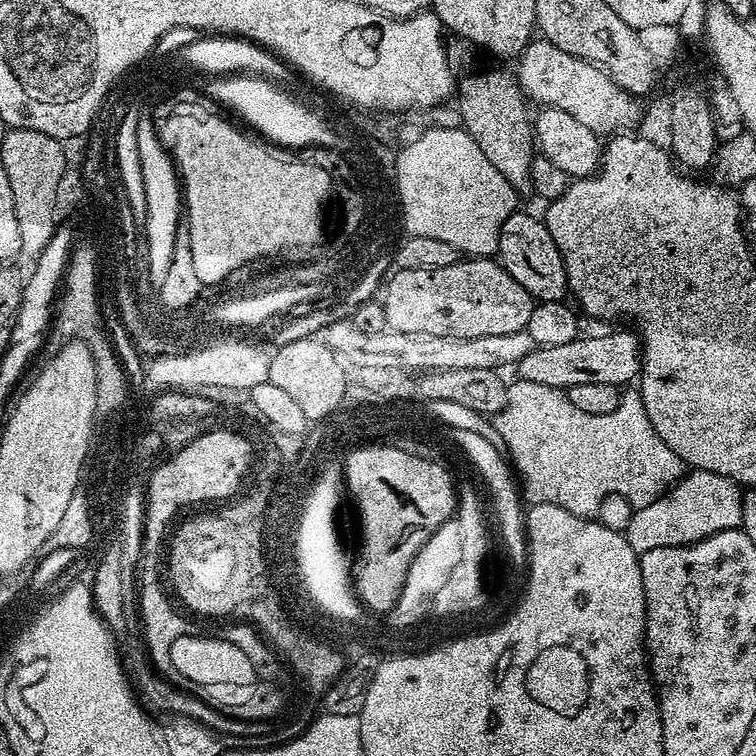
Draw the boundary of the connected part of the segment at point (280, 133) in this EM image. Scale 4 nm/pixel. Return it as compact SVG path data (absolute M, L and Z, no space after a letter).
M234 74L231 76L216 76L209 79L206 86L203 85L202 91L204 95L217 105L222 104L226 108L234 110L245 122L252 127L260 130L268 139L282 145L301 150L304 142L309 140L312 142L320 142L322 138L330 138L330 134L324 128L326 122L324 116L319 114L311 114L311 112L294 99L290 98L286 93L282 92L273 81L260 78L257 75Z

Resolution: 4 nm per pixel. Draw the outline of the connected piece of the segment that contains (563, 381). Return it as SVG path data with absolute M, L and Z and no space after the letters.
M635 331L608 332L605 336L587 336L581 334L574 342L565 342L562 346L535 348L522 362L514 365L514 372L521 380L538 382L567 390L580 383L610 383L628 386L637 379L642 367L642 341Z

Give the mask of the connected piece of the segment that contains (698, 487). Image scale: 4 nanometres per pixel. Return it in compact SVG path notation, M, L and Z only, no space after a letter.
M692 470L676 481L664 495L650 502L650 506L635 509L622 531L638 554L646 550L686 546L702 542L722 530L740 528L743 501L741 485L730 478L710 474L706 470Z

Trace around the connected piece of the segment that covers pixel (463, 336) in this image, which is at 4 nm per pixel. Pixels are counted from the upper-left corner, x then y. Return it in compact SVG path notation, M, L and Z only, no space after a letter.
M460 258L454 266L443 270L406 270L393 271L386 281L382 292L382 303L386 310L389 329L402 336L438 336L449 340L469 340L482 338L486 334L514 334L523 332L530 322L534 307L532 296L495 259Z

